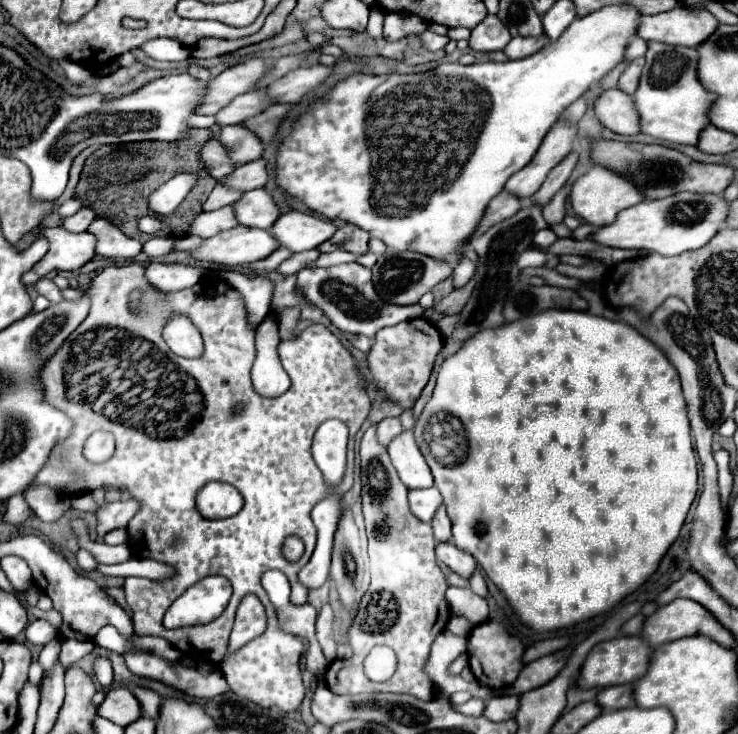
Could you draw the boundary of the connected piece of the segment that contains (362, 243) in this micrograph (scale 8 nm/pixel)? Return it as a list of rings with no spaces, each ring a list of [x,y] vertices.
[[[345,224],[343,228],[339,228],[331,236],[331,240],[323,242],[317,250],[319,252],[333,252],[333,250],[341,248],[341,250],[347,250],[347,252],[353,252],[353,254],[363,254],[363,252],[367,252],[369,238],[371,236],[365,230],[361,230],[353,224]]]

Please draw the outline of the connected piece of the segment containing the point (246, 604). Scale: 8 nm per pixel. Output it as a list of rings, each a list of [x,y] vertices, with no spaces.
[[[247,594],[237,608],[227,654],[235,654],[237,650],[241,650],[247,642],[260,636],[266,626],[267,616],[264,606],[255,594]]]

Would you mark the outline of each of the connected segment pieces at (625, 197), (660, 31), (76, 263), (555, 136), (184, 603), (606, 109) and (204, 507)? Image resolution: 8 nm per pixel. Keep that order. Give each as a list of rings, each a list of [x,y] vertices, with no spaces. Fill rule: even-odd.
[[[593,166],[587,174],[577,178],[571,186],[569,198],[571,198],[571,208],[573,208],[575,216],[597,228],[611,224],[615,220],[617,212],[621,212],[629,206],[635,206],[643,200],[641,192],[629,180],[625,180],[625,178],[617,176],[615,172],[601,168],[601,166]]]
[[[679,6],[669,12],[643,16],[637,28],[637,36],[643,40],[655,40],[675,46],[697,46],[707,40],[717,28],[717,18],[707,10],[693,10]]]
[[[57,226],[43,228],[43,234],[49,240],[49,252],[27,274],[23,274],[25,286],[33,286],[37,280],[41,280],[53,270],[57,272],[77,270],[95,256],[95,236],[89,232],[71,234]]]
[[[557,122],[545,134],[531,162],[507,180],[505,192],[515,194],[515,198],[519,200],[529,200],[545,182],[549,170],[557,166],[573,150],[575,134],[577,134],[575,126],[569,126],[567,122]]]
[[[207,576],[187,588],[169,607],[163,618],[167,629],[207,624],[223,614],[231,598],[231,584],[223,576]]]
[[[619,88],[605,90],[595,100],[595,116],[597,120],[615,134],[637,134],[639,132],[639,116],[635,104],[629,94],[619,92]]]
[[[209,482],[203,492],[197,494],[197,510],[205,518],[229,518],[243,508],[241,494],[223,482]]]

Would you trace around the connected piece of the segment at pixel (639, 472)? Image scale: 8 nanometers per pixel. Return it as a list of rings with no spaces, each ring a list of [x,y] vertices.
[[[541,310],[535,316],[477,332],[449,356],[437,374],[433,396],[415,424],[415,438],[427,460],[453,524],[453,544],[471,552],[491,582],[507,596],[519,620],[533,630],[555,630],[611,610],[619,600],[639,588],[659,566],[667,548],[679,536],[691,502],[697,494],[697,460],[687,420],[687,404],[679,374],[667,356],[633,326],[579,310]]]

